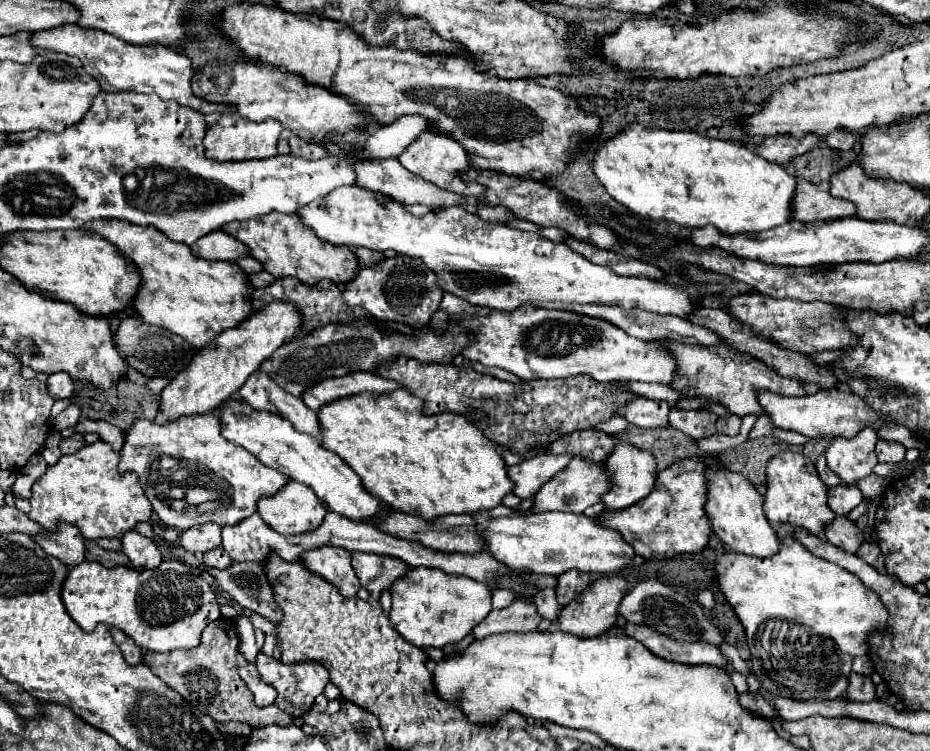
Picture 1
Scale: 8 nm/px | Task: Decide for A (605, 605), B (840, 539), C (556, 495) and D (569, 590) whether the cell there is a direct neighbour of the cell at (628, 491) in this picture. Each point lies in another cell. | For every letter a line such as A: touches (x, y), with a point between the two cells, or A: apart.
A: apart
B: apart
C: touches (610, 486)
D: apart

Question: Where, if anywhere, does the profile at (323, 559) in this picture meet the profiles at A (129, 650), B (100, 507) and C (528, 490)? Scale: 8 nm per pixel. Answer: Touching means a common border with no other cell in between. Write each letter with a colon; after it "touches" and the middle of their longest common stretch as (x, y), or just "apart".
A: apart
B: apart
C: apart

